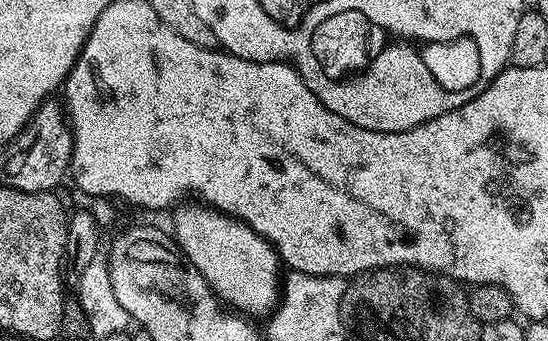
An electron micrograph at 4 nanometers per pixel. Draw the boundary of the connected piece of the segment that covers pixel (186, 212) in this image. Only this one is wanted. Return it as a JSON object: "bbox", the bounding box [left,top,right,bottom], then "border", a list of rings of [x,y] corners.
{"bbox":[173,204,281,320],"border":[[[206,204],[187,205],[174,211],[173,238],[184,258],[205,276],[220,302],[255,320],[262,314],[262,318],[270,315],[281,297],[281,263],[277,251],[238,218]]]}

